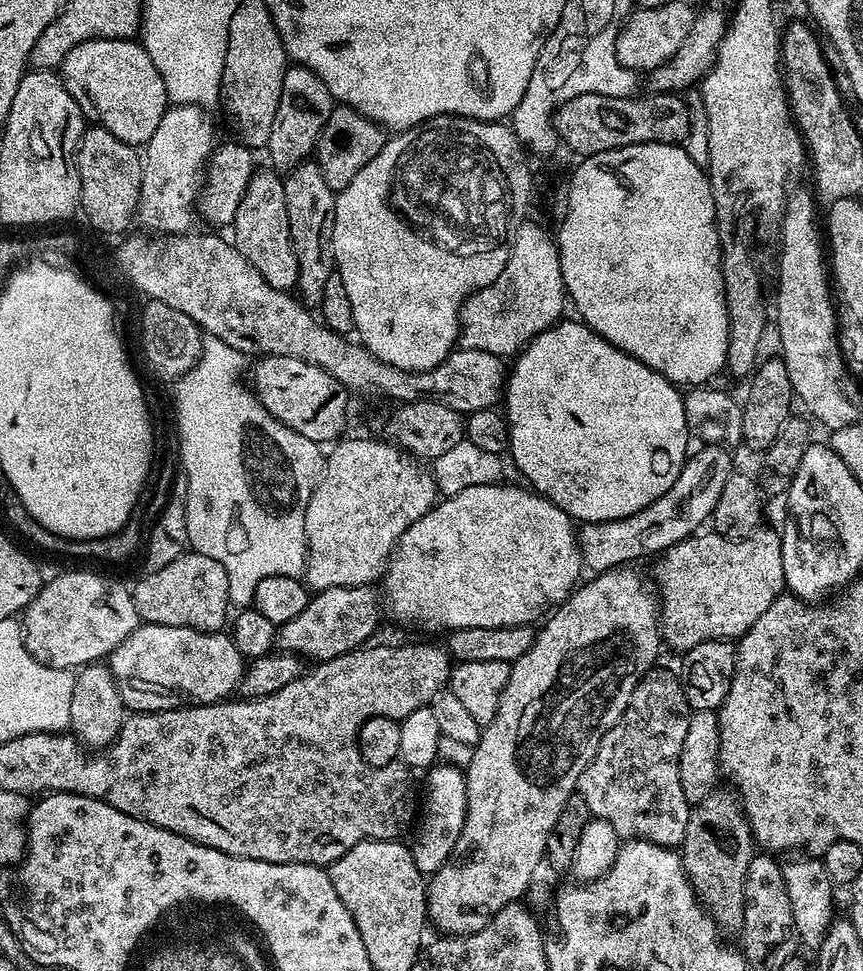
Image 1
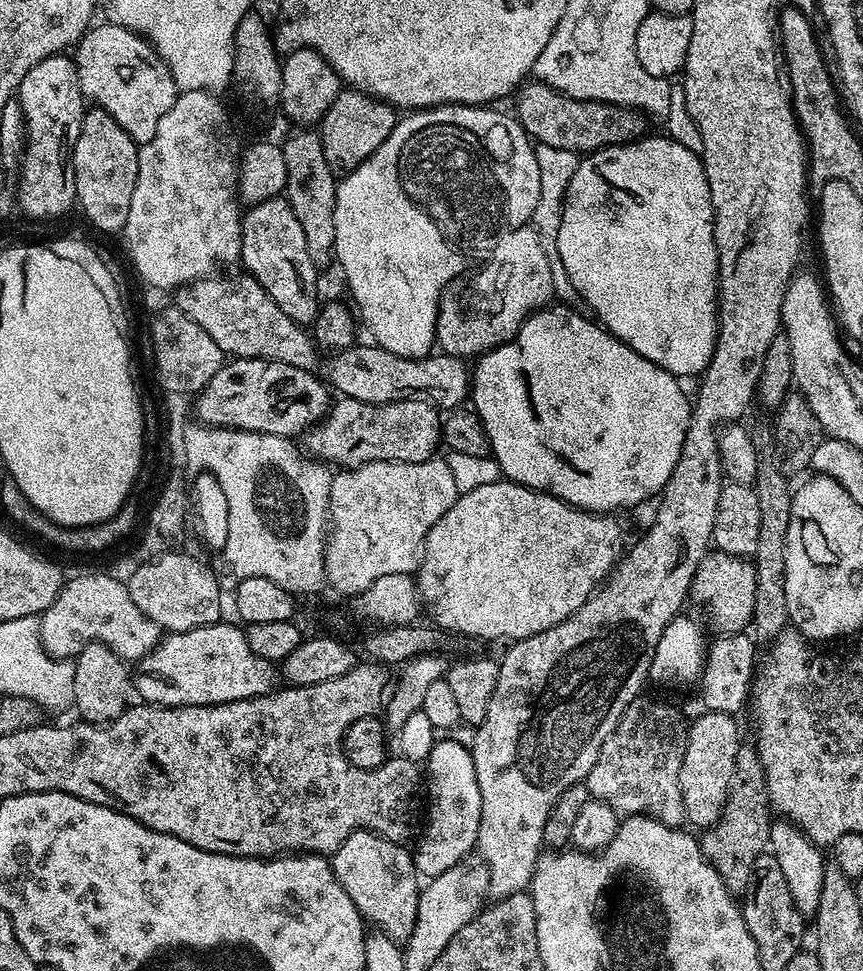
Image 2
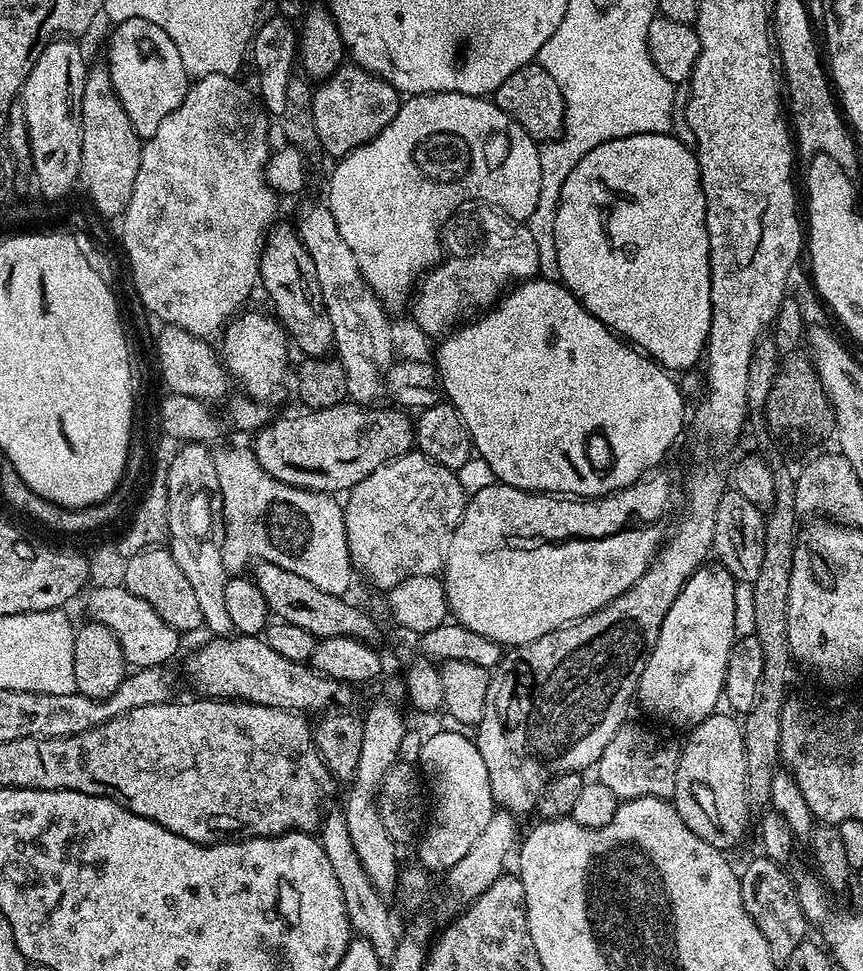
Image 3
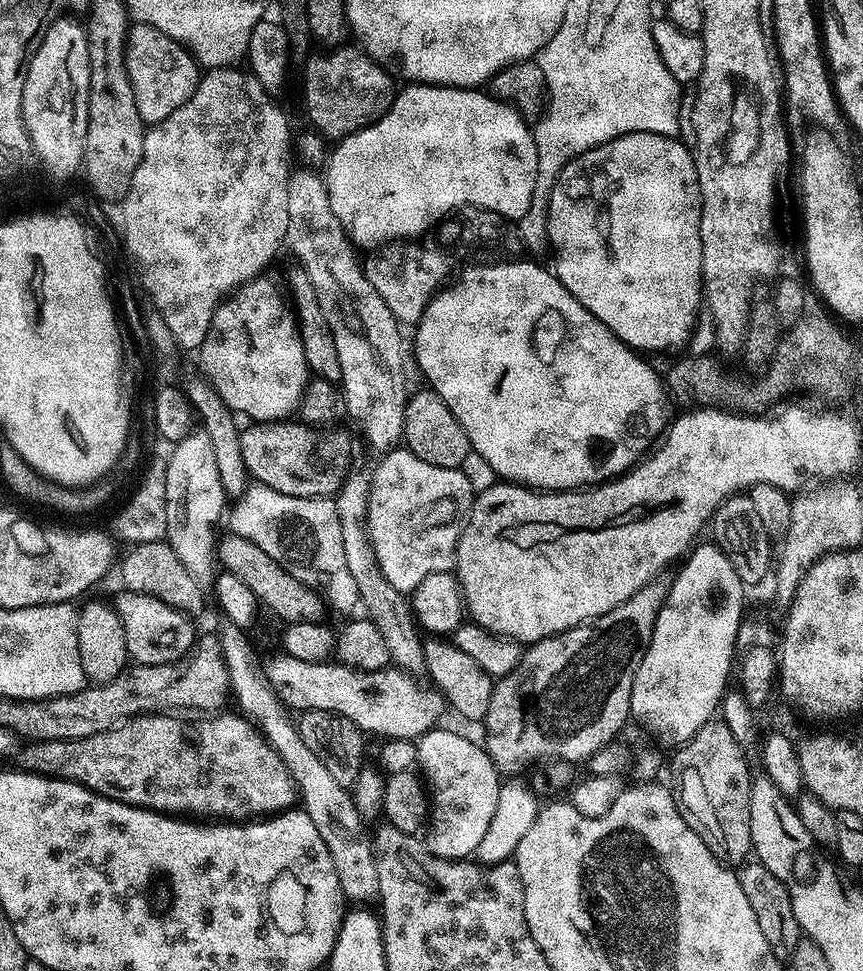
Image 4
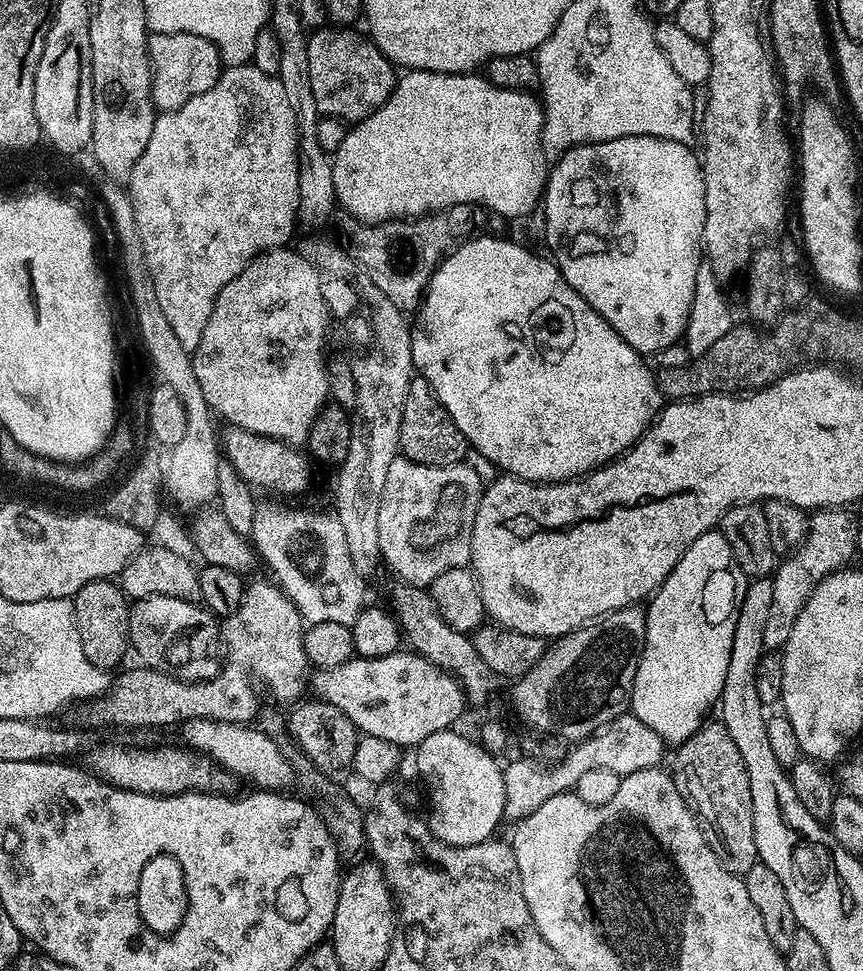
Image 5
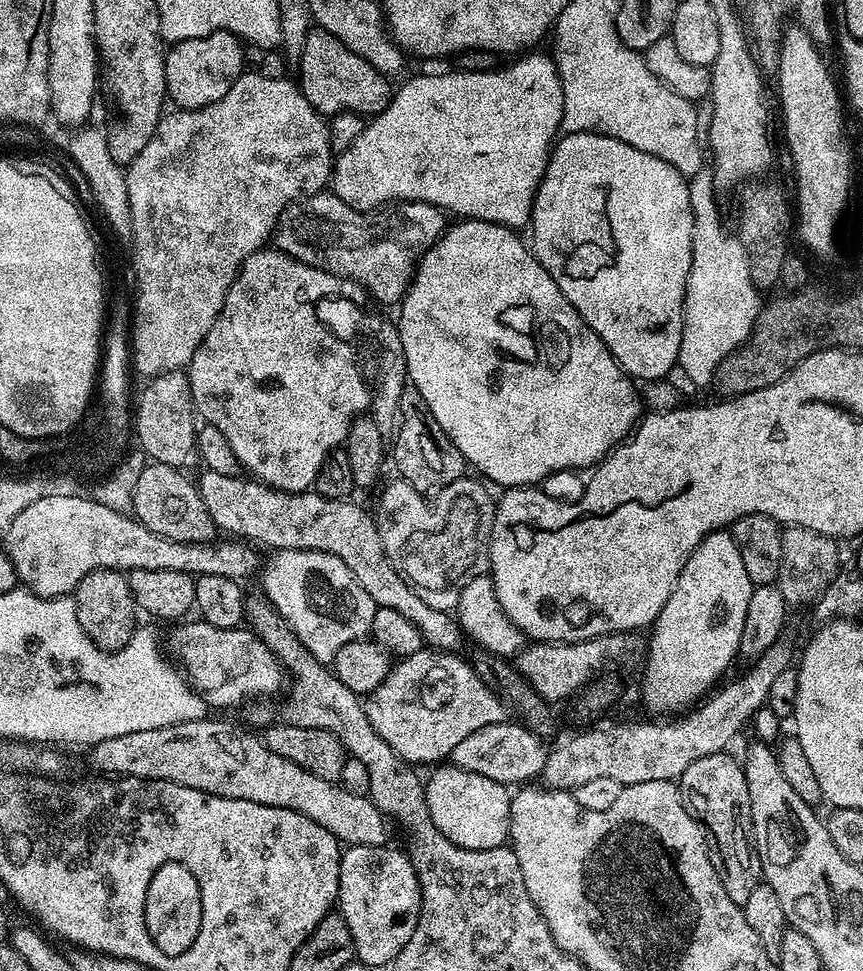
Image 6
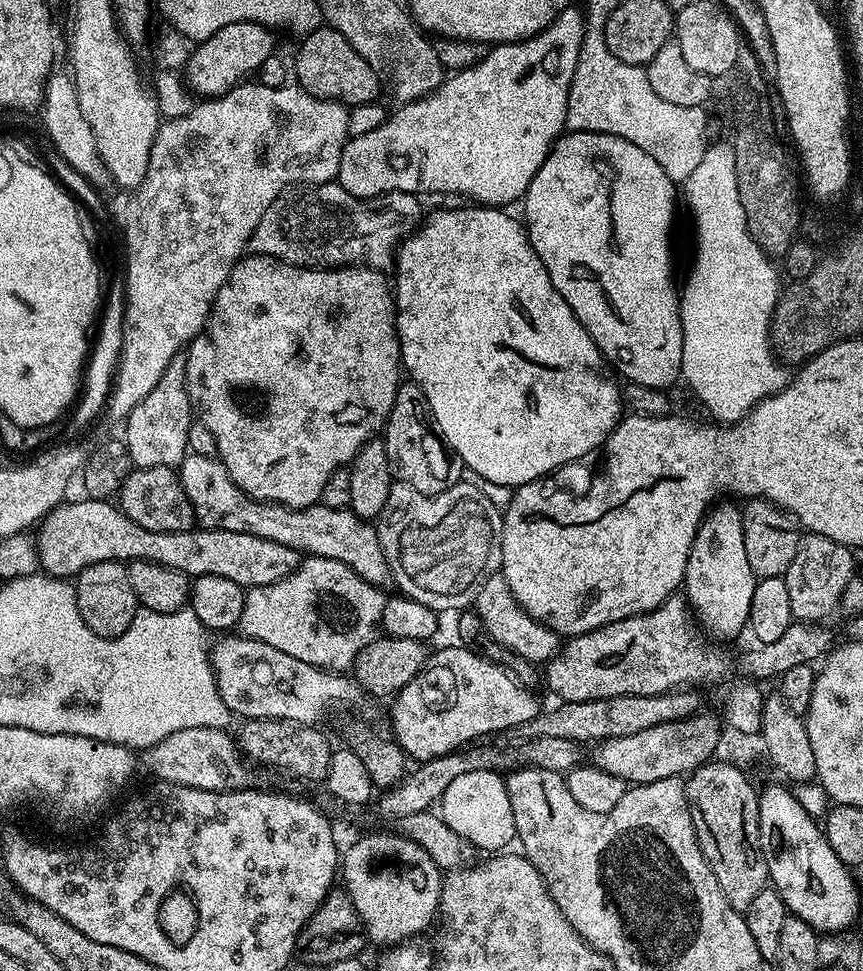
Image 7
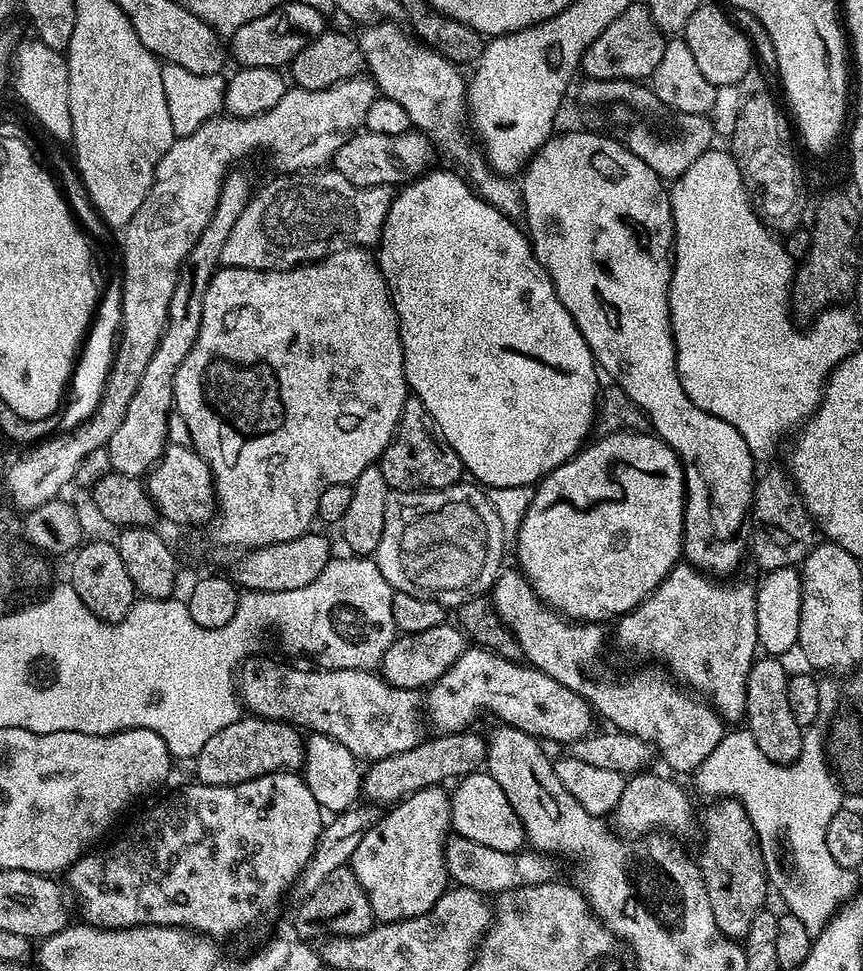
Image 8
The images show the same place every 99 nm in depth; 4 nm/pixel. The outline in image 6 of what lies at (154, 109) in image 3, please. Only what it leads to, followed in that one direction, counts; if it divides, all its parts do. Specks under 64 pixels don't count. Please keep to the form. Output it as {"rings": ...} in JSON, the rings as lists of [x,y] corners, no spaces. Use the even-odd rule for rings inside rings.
{"rings":[[[214,32],[209,36],[194,36],[191,40],[173,43],[164,57],[164,87],[169,101],[177,109],[205,108],[223,98],[234,82],[246,70],[245,45],[232,32]]]}

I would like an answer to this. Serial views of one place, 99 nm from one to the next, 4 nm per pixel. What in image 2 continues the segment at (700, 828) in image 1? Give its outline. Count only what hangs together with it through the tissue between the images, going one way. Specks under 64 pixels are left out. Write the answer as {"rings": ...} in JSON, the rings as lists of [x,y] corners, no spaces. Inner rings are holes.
{"rings":[[[752,742],[741,743],[734,762],[734,778],[730,778],[730,790],[724,809],[715,824],[699,837],[702,854],[718,870],[722,882],[733,894],[743,894],[754,870],[754,862],[767,849],[768,832],[774,816],[768,802],[766,774]]]}

